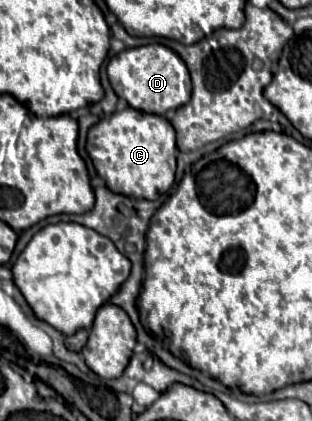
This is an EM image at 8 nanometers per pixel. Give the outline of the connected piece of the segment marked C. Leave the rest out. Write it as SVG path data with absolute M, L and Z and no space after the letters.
M135 108L115 112L111 118L99 120L87 134L87 154L97 174L107 182L109 190L129 194L133 198L155 200L165 194L175 180L175 128L159 114L147 114Z

